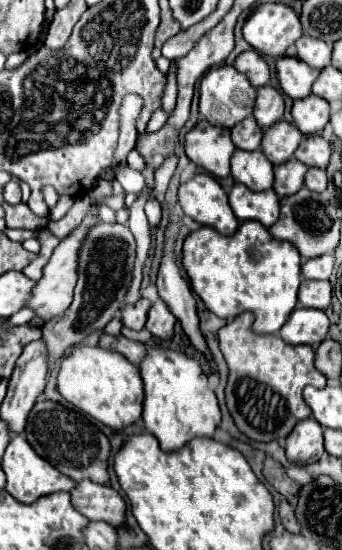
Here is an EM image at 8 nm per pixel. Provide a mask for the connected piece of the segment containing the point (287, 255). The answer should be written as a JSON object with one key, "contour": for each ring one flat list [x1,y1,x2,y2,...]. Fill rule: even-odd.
{"contour":[[256,220,242,222,238,232,234,232,232,236,222,236,210,226,202,226,200,230,192,232,182,246,182,266,190,278,192,290,202,298,202,302,210,312,214,312,220,318,234,318,248,310,256,318,252,328,258,334,278,332,298,302,296,294,302,280,302,274,300,274,302,258,298,248,294,248,294,244,290,242,276,240,274,236,270,236,270,232]]}

